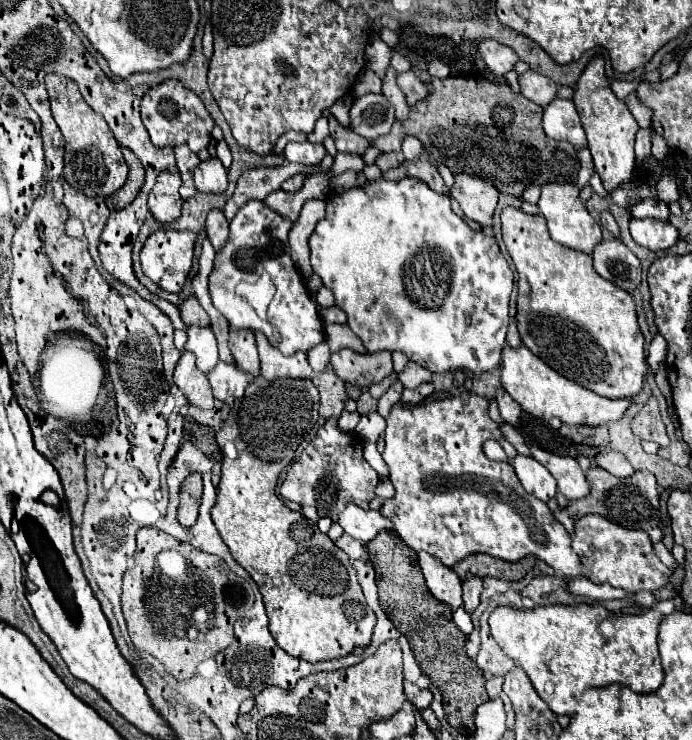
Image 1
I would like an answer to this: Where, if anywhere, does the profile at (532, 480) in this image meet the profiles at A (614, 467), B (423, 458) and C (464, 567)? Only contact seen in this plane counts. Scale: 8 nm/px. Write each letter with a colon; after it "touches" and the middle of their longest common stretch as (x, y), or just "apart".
A: apart
B: touches (522, 485)
C: apart

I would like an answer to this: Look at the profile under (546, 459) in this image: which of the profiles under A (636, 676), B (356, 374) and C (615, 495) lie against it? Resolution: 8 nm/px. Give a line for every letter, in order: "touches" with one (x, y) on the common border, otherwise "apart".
A: apart
B: apart
C: touches (587, 493)

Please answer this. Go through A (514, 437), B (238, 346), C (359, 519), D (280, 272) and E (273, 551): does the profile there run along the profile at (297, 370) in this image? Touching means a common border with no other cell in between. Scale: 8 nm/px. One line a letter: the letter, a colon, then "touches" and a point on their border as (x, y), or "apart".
A: apart
B: touches (257, 353)
C: apart
D: touches (276, 347)
E: touches (284, 378)

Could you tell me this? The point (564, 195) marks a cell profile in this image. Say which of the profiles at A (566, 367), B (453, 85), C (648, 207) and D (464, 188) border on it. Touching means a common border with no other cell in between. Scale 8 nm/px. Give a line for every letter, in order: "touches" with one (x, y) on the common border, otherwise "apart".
A: touches (557, 241)
B: touches (558, 183)
C: apart
D: apart

